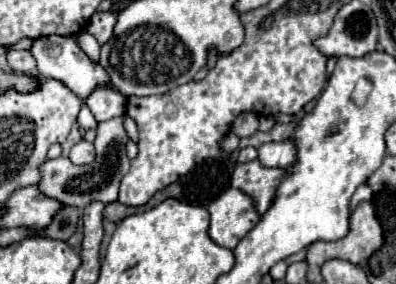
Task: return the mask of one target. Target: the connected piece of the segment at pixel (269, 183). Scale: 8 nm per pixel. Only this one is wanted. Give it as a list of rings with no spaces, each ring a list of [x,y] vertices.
[[[252,160],[236,166],[232,174],[232,188],[248,194],[254,200],[258,216],[264,216],[276,198],[282,176],[282,168],[266,168],[260,160]]]

